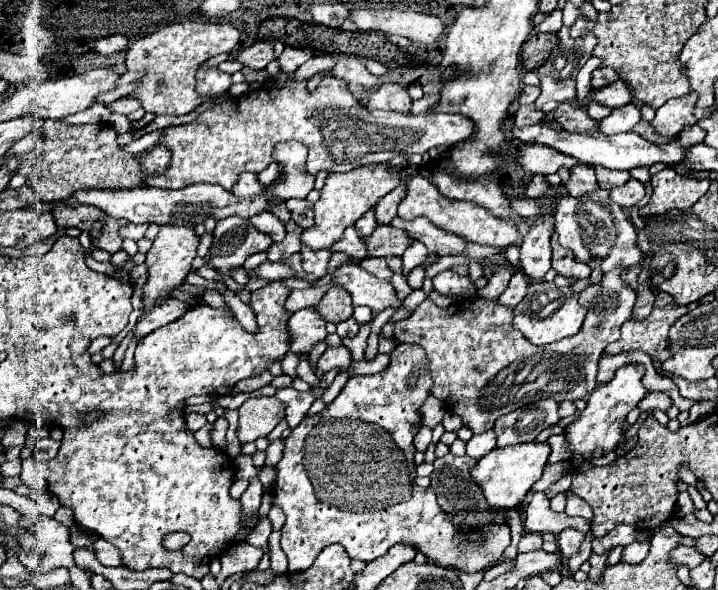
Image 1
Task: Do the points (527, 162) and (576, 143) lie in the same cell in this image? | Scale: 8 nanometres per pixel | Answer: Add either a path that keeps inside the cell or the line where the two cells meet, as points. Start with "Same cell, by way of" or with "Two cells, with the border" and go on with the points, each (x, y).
Two cells, with the border (524, 143), (537, 143), (553, 147), (563, 154), (573, 156), (573, 158), (576, 158), (583, 164)

